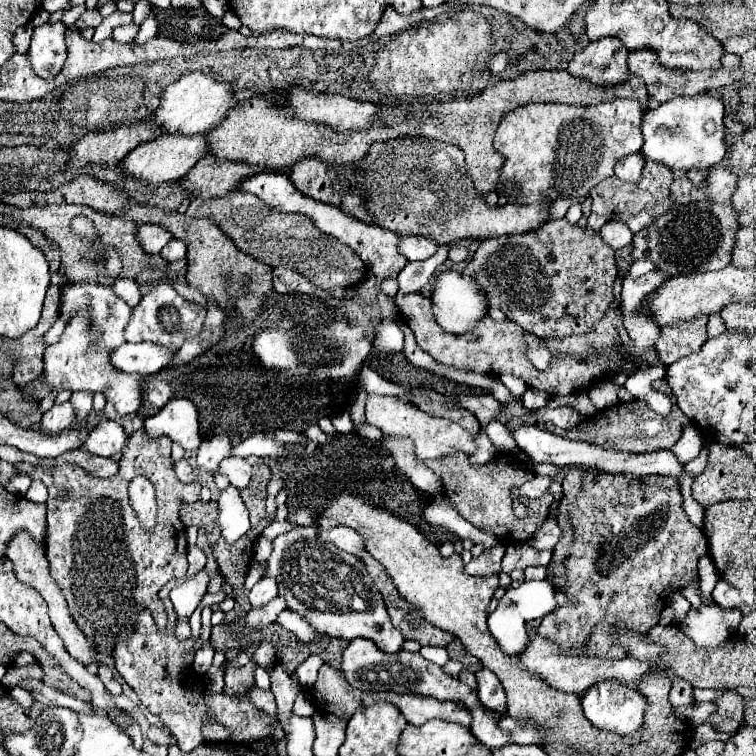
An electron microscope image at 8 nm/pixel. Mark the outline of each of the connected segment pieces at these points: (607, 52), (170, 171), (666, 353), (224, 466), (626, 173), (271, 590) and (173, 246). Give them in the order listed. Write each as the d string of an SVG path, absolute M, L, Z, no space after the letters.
M602 37L588 43L586 49L576 53L568 63L568 73L584 77L596 85L610 87L628 79L630 71L626 65L628 49L618 37Z
M160 135L152 141L146 141L132 149L124 159L122 159L122 171L124 175L144 183L144 185L158 185L158 183L168 183L168 181L178 181L182 179L204 155L208 153L206 149L206 139L204 135Z
M698 317L694 321L678 323L674 327L664 327L658 339L660 363L670 365L688 353L696 353L706 343L706 323L708 317Z
M226 457L220 463L218 473L226 475L234 487L244 489L244 487L248 487L250 477L252 477L252 465L248 461L244 461L242 457Z
M632 153L630 157L622 157L622 161L618 161L614 173L616 173L622 181L640 181L644 163L646 163L646 161L642 159L640 153Z
M262 579L262 581L258 581L258 583L252 587L252 591L248 593L248 601L250 601L252 609L256 609L256 607L262 607L262 605L266 605L268 601L272 601L276 595L278 595L278 585L276 585L276 581Z
M172 239L172 241L162 249L160 257L166 259L166 261L170 261L170 263L172 263L172 261L178 261L178 259L184 259L184 257L186 257L186 245L184 245L184 241Z

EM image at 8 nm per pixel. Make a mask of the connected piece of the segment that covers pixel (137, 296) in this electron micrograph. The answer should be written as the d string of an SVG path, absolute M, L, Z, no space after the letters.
M116 279L116 283L112 285L114 293L118 293L130 307L134 307L140 299L142 299L142 293L140 293L140 285L136 281L130 281L130 279Z

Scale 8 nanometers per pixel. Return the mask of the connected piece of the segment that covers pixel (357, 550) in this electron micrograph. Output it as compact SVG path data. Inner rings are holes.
M344 525L340 527L332 527L328 531L318 531L318 537L320 541L330 541L334 543L338 549L344 549L352 555L356 555L358 559L362 557L362 553L366 551L364 547L364 537L360 533L356 533L354 529L348 529Z

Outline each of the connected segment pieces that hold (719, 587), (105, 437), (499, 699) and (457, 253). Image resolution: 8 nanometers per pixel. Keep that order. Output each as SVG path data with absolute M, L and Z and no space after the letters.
M718 579L712 597L722 607L742 607L742 603L744 603L742 597L740 597L740 591L724 579Z
M104 419L90 431L90 437L84 441L84 449L98 457L112 457L122 451L126 439L124 429L116 421Z
M480 669L480 671L476 671L476 679L478 679L480 703L488 709L504 713L506 711L506 693L504 693L498 677L488 669Z
M458 243L458 245L452 245L452 249L448 253L448 259L454 261L454 263L460 263L460 261L464 261L468 257L468 253L470 253L470 249L466 245Z

